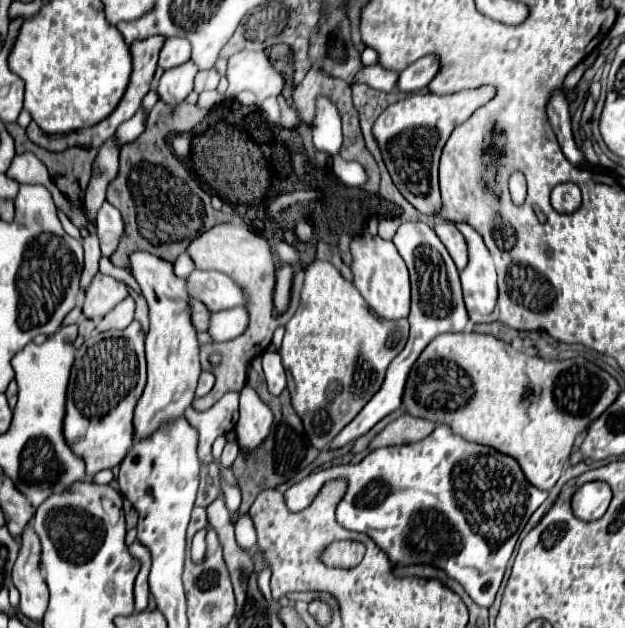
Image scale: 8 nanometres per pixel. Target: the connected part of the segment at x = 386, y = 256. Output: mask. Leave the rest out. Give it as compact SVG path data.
M360 234L350 242L352 252L352 284L358 288L368 306L386 320L406 318L410 312L410 278L404 260L390 240L382 240L380 236Z

